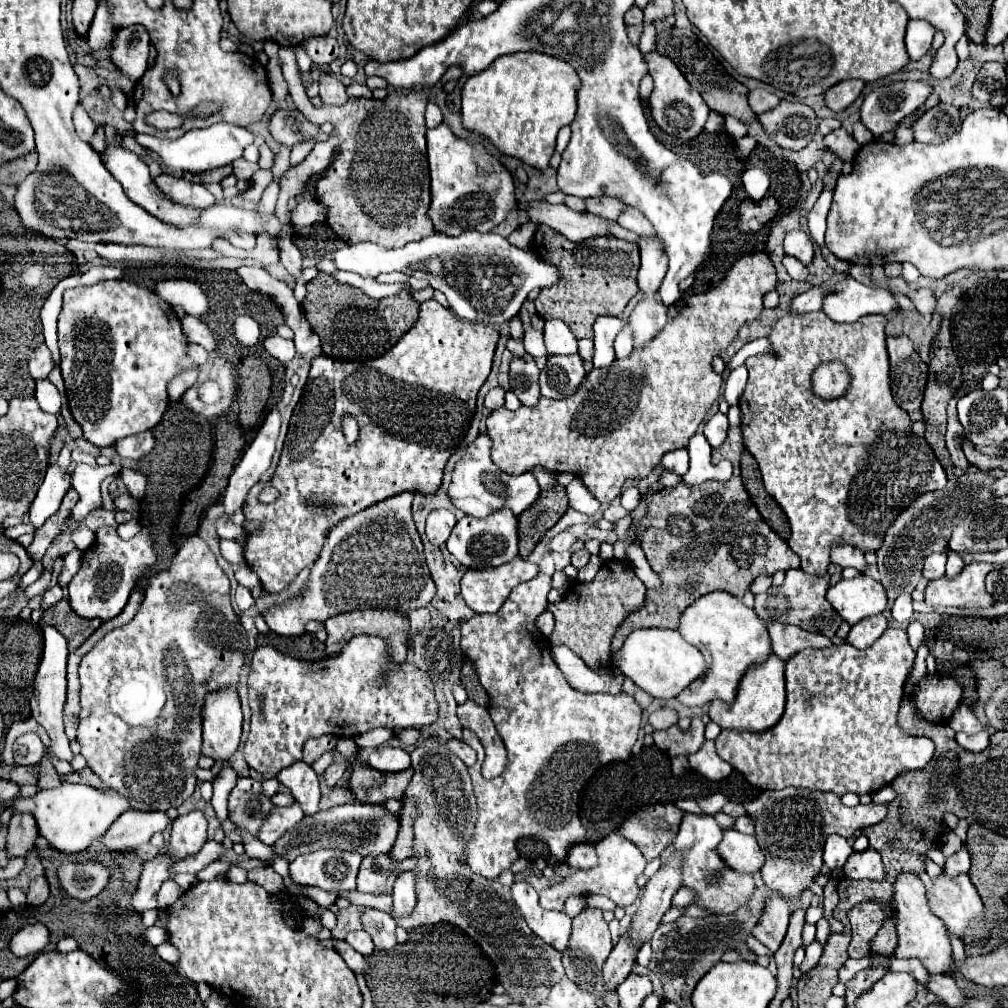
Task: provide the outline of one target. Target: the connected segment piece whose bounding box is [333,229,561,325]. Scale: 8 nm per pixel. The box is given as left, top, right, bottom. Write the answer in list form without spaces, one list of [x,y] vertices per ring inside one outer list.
[[[477,229],[463,231],[457,237],[435,233],[399,249],[381,247],[375,243],[345,245],[333,253],[333,263],[337,269],[355,271],[361,277],[377,277],[381,273],[399,271],[409,277],[425,279],[433,289],[445,293],[449,307],[457,317],[485,325],[497,325],[513,319],[513,315],[519,313],[521,303],[535,287],[545,289],[561,279],[557,267],[537,255],[513,247],[497,233],[481,233]]]

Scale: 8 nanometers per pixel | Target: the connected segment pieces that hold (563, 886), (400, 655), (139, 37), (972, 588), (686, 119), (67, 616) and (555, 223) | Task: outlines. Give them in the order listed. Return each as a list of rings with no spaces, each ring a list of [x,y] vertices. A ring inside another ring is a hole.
[[[609,833],[603,841],[599,841],[595,845],[595,851],[599,857],[599,865],[595,867],[595,871],[575,871],[573,875],[569,875],[561,883],[555,883],[553,887],[545,889],[539,897],[539,903],[543,909],[563,911],[563,903],[569,895],[591,895],[591,893],[605,895],[605,897],[613,899],[619,907],[625,907],[625,905],[631,905],[637,901],[639,887],[637,887],[635,879],[643,873],[643,869],[647,865],[639,847],[619,833]]]
[[[381,609],[351,611],[351,613],[345,613],[345,615],[337,615],[333,619],[327,619],[325,621],[325,631],[327,631],[325,647],[327,647],[327,655],[335,657],[343,649],[343,645],[349,639],[353,639],[355,635],[377,635],[377,637],[385,639],[391,663],[401,665],[401,663],[405,663],[405,655],[407,655],[407,635],[405,635],[405,631],[409,629],[409,625],[405,623],[405,619],[407,619],[405,613],[399,613],[399,611],[381,611]]]
[[[129,25],[119,29],[111,59],[119,67],[119,71],[127,73],[131,79],[139,81],[147,71],[147,57],[149,57],[149,33],[143,25]]]
[[[974,562],[963,567],[955,579],[929,581],[925,603],[931,607],[989,607],[995,599],[986,591],[985,579],[998,565]]]
[[[649,53],[649,55],[645,55],[645,63],[649,67],[649,75],[655,81],[655,89],[649,99],[649,107],[651,107],[651,115],[653,115],[655,123],[663,131],[667,131],[669,135],[675,135],[675,137],[681,137],[681,139],[697,137],[709,115],[709,107],[705,107],[705,101],[701,99],[701,95],[687,83],[685,75],[677,69],[677,65],[667,55]]]
[[[63,597],[57,605],[53,605],[49,609],[43,609],[43,617],[41,617],[39,623],[57,627],[65,635],[65,639],[69,641],[69,651],[75,651],[101,625],[101,619],[79,617],[71,609],[69,601]]]
[[[544,200],[532,202],[528,205],[527,215],[533,223],[545,223],[573,243],[581,243],[597,235],[611,235],[607,219],[587,211],[573,211],[564,204],[553,205]]]

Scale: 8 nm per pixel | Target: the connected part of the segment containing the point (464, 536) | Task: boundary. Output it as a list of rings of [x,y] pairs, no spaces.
[[[501,509],[479,521],[463,517],[461,521],[457,521],[447,541],[447,549],[465,569],[481,571],[499,567],[517,557],[517,517],[509,509]]]

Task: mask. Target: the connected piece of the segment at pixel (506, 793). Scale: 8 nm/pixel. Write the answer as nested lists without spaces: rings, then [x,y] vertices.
[[[539,573],[537,579],[517,585],[499,613],[475,615],[461,625],[463,655],[475,663],[477,677],[489,695],[489,715],[507,747],[505,771],[495,779],[485,779],[481,775],[481,765],[485,759],[483,747],[473,731],[463,729],[463,741],[477,751],[477,763],[469,767],[469,775],[473,781],[479,813],[473,837],[465,839],[463,849],[467,855],[467,865],[477,875],[487,879],[493,879],[505,869],[511,869],[517,859],[517,841],[523,837],[541,839],[557,861],[565,861],[573,845],[585,843],[587,831],[579,819],[579,795],[599,767],[631,757],[641,727],[643,709],[633,697],[625,693],[579,693],[565,681],[563,673],[551,657],[547,639],[535,627],[537,615],[547,607],[549,591],[551,577]]]

